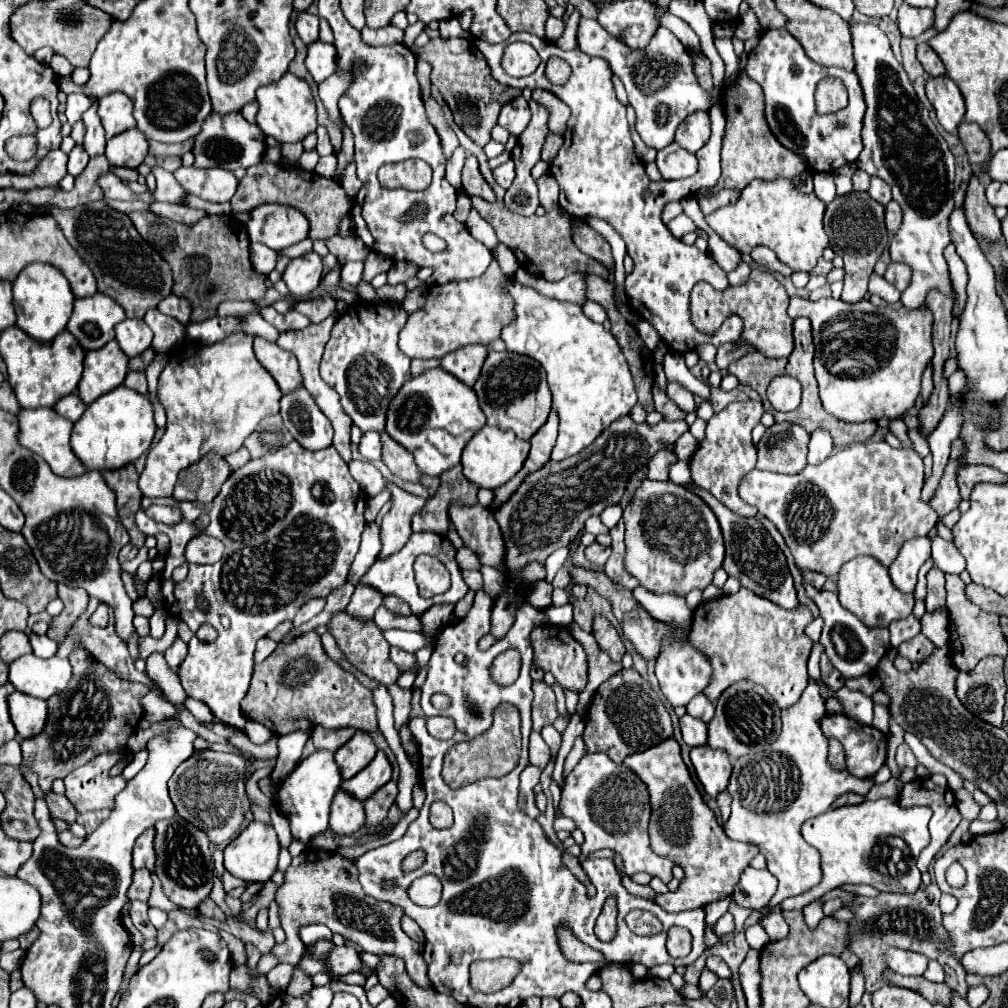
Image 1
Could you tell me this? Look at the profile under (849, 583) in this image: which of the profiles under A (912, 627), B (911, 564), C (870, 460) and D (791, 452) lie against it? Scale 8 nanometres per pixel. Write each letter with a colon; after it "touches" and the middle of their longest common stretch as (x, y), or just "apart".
A: touches (899, 619)
B: touches (895, 585)
C: touches (860, 556)
D: apart

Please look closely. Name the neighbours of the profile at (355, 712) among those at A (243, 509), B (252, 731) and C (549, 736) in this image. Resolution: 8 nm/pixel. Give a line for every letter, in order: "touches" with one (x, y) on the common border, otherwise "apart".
A: touches (245, 694)
B: touches (261, 724)
C: apart

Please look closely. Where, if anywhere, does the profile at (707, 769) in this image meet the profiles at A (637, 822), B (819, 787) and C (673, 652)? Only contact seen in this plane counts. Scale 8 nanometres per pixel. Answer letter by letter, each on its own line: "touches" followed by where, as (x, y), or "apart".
A: apart
B: touches (730, 775)
C: apart

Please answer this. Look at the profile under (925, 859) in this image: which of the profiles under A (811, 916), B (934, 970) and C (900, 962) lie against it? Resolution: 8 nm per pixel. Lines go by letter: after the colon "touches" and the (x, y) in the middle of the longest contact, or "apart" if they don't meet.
A: apart
B: apart
C: apart

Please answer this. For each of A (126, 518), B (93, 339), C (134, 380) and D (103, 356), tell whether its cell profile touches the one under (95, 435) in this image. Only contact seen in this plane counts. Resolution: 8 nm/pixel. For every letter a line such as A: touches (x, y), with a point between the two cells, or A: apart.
A: touches (117, 468)
B: apart
C: touches (135, 390)
D: touches (105, 392)

